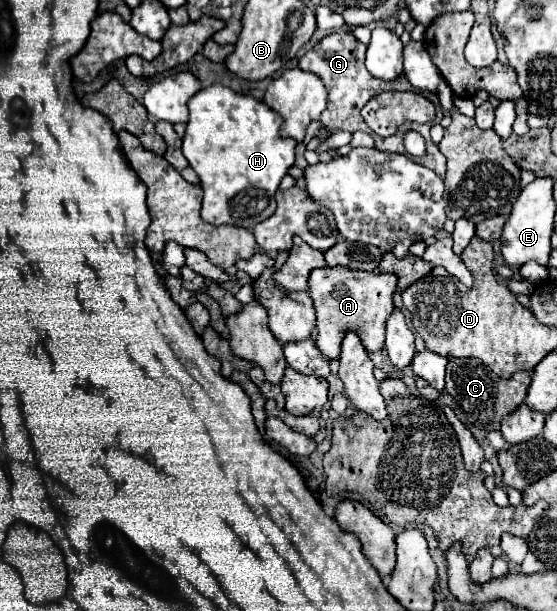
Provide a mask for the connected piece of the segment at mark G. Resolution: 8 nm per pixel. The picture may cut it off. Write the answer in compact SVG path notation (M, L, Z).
M340 30L340 32L334 32L330 36L324 36L314 48L310 48L302 58L300 58L300 68L302 70L308 70L308 72L314 72L322 78L326 90L328 90L328 106L326 110L322 112L320 116L320 122L322 122L322 128L326 130L326 134L332 134L334 130L348 130L348 132L356 132L356 130L362 130L362 132L368 132L374 136L376 140L376 148L378 150L386 150L386 152L396 152L396 154L408 154L406 148L404 148L404 136L402 134L396 134L392 138L380 138L376 136L368 126L366 122L362 120L360 116L360 110L364 108L364 104L380 94L380 92L386 92L386 90L412 90L412 92L420 92L416 90L414 86L410 86L410 82L406 80L406 76L398 76L394 80L382 80L382 78L376 78L372 76L366 66L364 66L364 52L366 52L366 46L362 42L358 42L350 30Z

